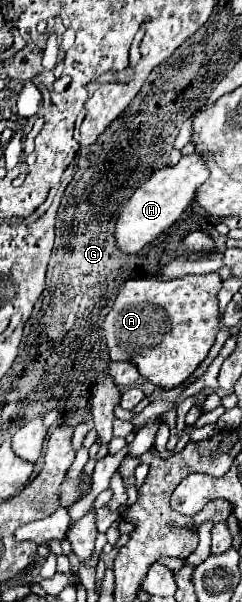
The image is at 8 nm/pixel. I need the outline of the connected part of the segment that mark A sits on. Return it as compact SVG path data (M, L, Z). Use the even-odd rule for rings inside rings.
M217 273L185 275L169 281L159 281L157 275L125 281L103 325L109 361L131 361L157 389L169 391L181 385L215 343L219 331L217 293L221 283Z

